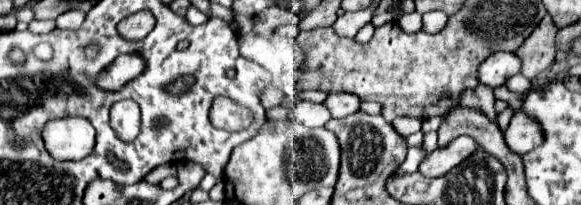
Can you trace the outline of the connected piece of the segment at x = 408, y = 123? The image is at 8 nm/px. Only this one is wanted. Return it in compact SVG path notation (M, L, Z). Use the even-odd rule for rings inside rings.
M403 116L403 118L395 118L391 124L393 124L393 128L401 136L409 136L409 134L421 130L421 120L419 118L407 118L407 116Z

